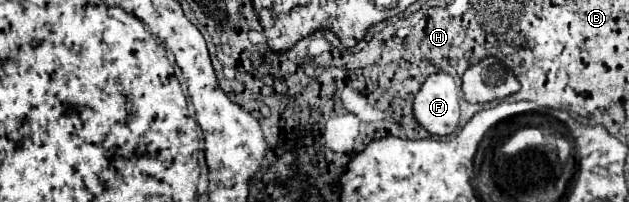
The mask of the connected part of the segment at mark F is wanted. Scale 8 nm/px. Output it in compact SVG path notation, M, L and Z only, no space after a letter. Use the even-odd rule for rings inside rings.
M429 75L413 101L417 123L431 135L451 135L459 125L459 97L459 89L451 75Z

